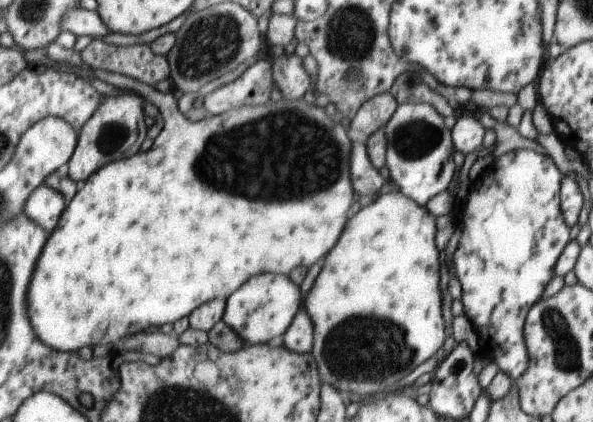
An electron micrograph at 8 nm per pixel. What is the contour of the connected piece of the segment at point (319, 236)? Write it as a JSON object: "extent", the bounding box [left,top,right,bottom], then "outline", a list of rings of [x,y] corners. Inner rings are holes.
{"extent":[32,42,354,351],"outline":[[[53,42],[46,49],[46,56],[54,61],[68,63],[69,60],[76,62],[83,70],[88,69],[92,77],[111,84],[118,89],[137,93],[148,102],[154,104],[162,114],[164,125],[161,132],[153,140],[152,147],[147,152],[140,152],[140,155],[132,157],[130,161],[116,161],[110,163],[108,167],[104,165],[102,169],[96,171],[92,178],[84,182],[80,193],[74,197],[74,201],[64,209],[56,229],[47,234],[48,243],[40,255],[40,263],[36,269],[36,279],[32,279],[32,325],[40,339],[48,343],[48,347],[58,349],[58,351],[78,351],[82,347],[93,347],[96,343],[102,343],[102,339],[112,337],[114,343],[128,336],[136,335],[144,330],[158,329],[166,323],[174,323],[177,319],[187,317],[196,307],[202,306],[204,302],[211,302],[212,299],[230,297],[232,293],[239,289],[240,285],[260,273],[278,273],[286,275],[294,267],[312,267],[320,257],[324,257],[332,245],[336,243],[344,221],[346,213],[350,209],[354,191],[350,187],[348,179],[348,155],[351,153],[351,140],[346,134],[347,129],[340,125],[339,119],[324,113],[321,107],[306,103],[302,99],[296,101],[278,101],[269,99],[260,105],[238,107],[232,111],[225,111],[223,114],[206,116],[198,121],[191,121],[189,116],[180,114],[177,107],[177,100],[169,93],[161,93],[154,86],[146,85],[142,81],[136,81],[133,77],[120,75],[120,73],[110,73],[103,69],[92,69],[81,59],[78,51],[64,48]]]}

